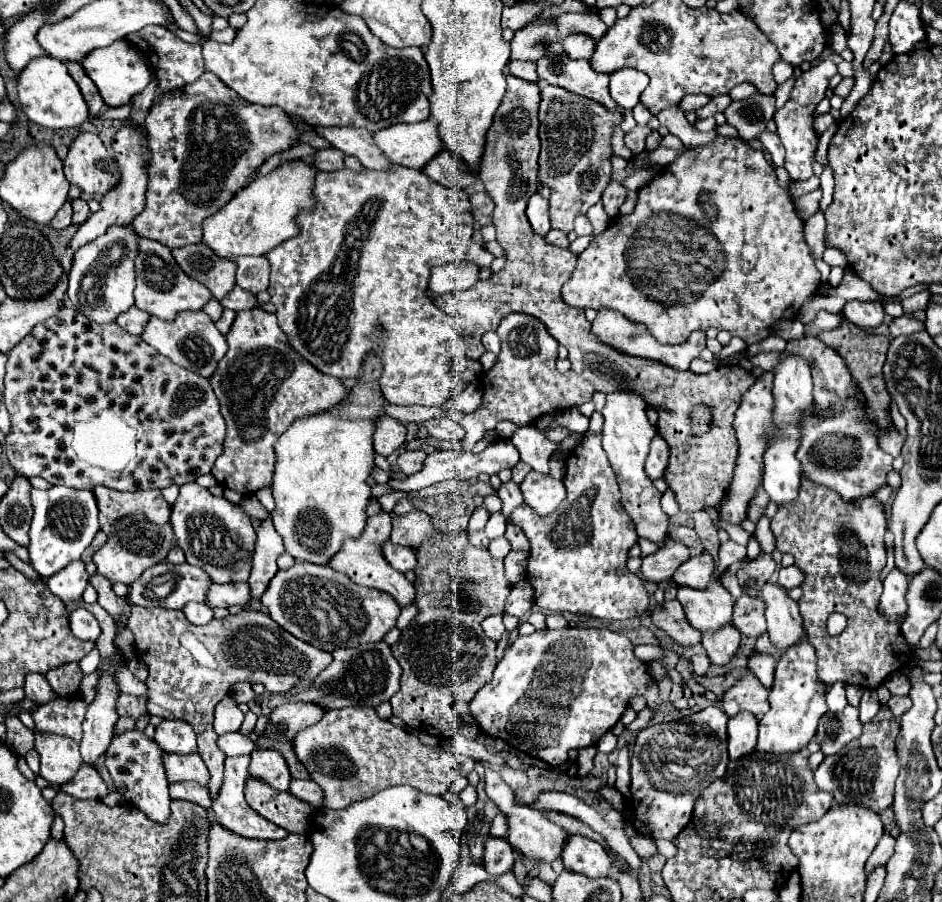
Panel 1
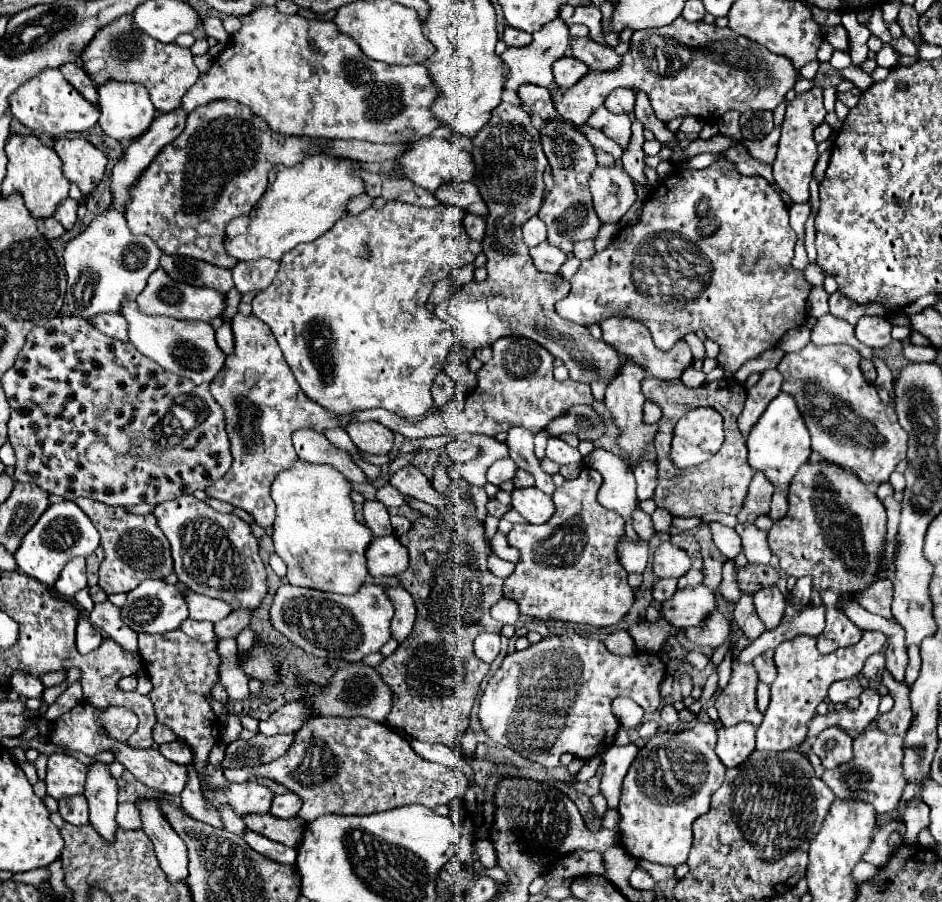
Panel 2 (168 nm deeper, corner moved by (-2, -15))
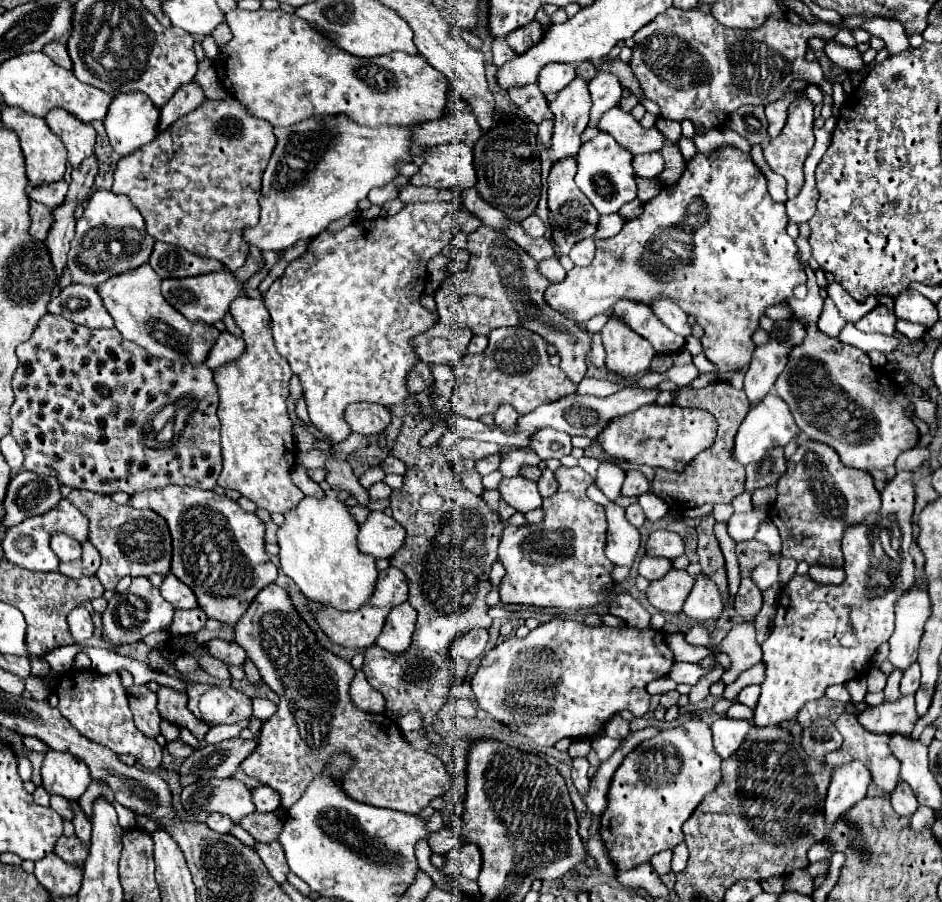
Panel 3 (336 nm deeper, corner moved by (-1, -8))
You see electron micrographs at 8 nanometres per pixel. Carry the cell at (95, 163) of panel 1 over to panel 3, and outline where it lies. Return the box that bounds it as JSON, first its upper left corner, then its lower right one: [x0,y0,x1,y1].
[46,108,96,168]

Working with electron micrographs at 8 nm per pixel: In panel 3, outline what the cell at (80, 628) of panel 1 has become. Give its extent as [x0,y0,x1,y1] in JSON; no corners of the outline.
[68,606,94,642]

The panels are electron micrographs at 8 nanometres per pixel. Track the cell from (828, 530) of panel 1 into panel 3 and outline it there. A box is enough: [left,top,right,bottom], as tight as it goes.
[770,440,880,566]

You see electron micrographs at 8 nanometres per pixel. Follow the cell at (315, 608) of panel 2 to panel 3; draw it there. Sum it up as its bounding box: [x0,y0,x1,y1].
[310,566,408,648]

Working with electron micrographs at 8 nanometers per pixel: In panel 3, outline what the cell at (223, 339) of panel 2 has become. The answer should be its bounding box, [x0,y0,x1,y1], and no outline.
[206,332,244,370]

